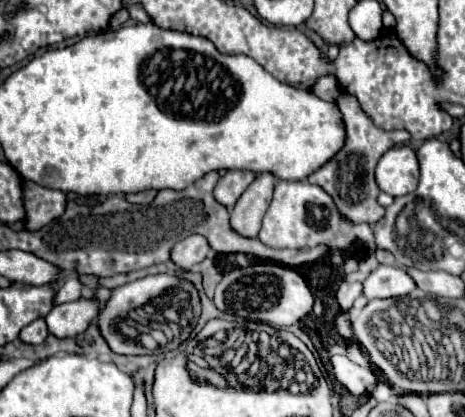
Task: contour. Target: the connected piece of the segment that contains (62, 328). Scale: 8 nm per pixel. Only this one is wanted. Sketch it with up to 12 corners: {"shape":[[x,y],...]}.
{"shape":[[81,297],[55,305],[45,321],[55,337],[75,337],[99,305]]}

